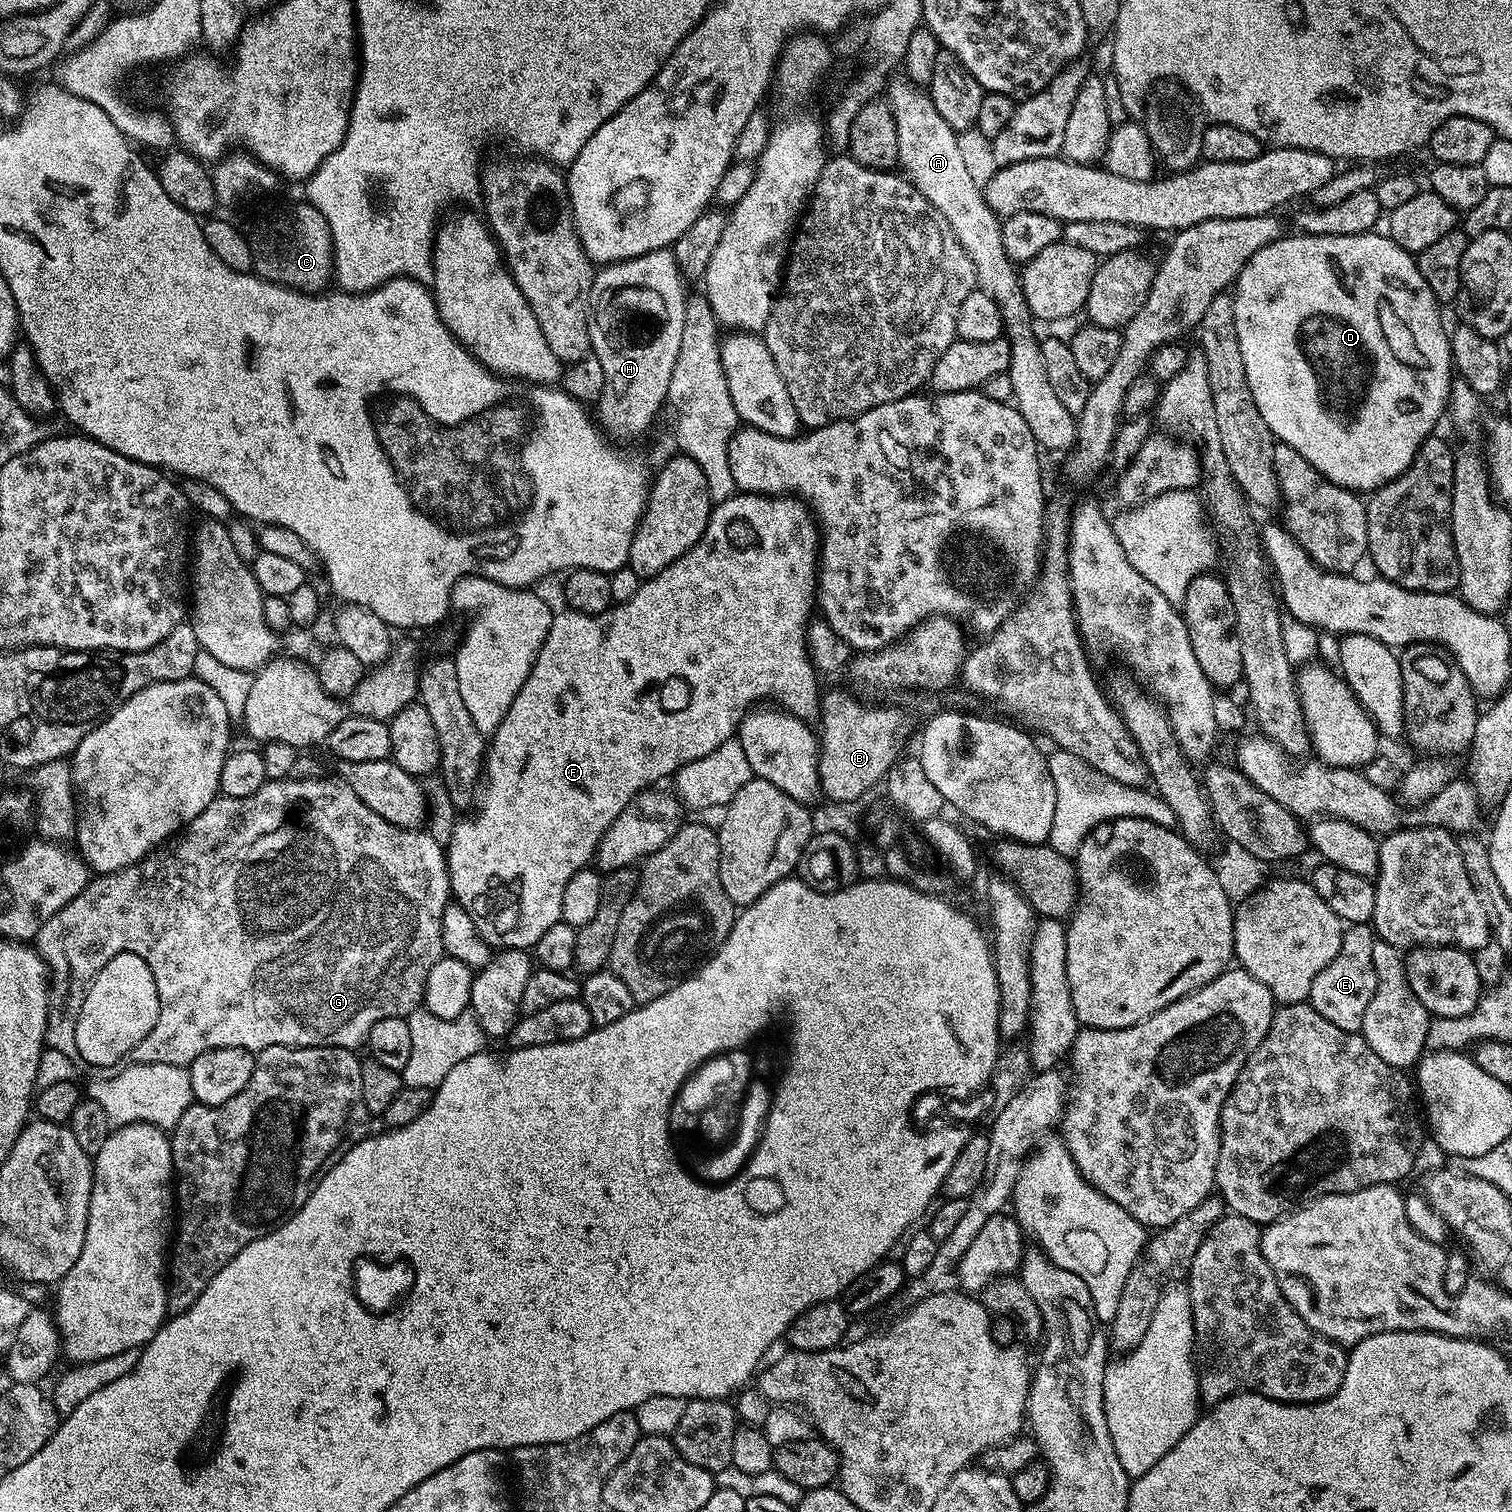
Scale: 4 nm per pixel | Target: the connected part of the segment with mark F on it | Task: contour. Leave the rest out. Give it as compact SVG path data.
M740 492L729 497L726 500L721 500L715 505L708 519L706 530L702 534L702 538L694 547L686 554L682 554L682 558L678 558L674 562L670 562L670 566L666 566L666 570L662 570L656 576L649 576L643 581L638 590L638 594L634 594L634 598L630 598L624 604L616 604L608 609L608 611L591 616L590 614L582 614L581 612L573 612L571 610L557 611L552 617L552 625L546 634L546 642L542 642L542 650L538 650L538 658L534 662L534 666L530 670L530 674L526 678L526 682L522 682L522 690L518 690L517 697L510 704L510 708L506 711L502 722L497 726L496 731L490 736L490 743L486 748L486 759L483 764L482 775L482 792L484 790L484 801L480 804L480 813L477 816L472 816L469 820L460 820L452 828L452 837L449 838L448 844L446 840L446 859L448 862L448 877L450 878L450 886L452 887L452 896L455 903L460 904L466 910L466 914L470 914L470 918L474 922L474 926L478 930L478 934L488 944L492 945L493 949L503 950L505 948L519 948L528 950L535 945L536 937L541 936L545 928L550 927L553 922L560 920L560 895L562 890L566 890L566 882L570 882L570 878L579 868L585 867L595 857L596 848L600 844L600 840L606 834L608 827L614 822L614 818L618 818L618 814L622 814L622 810L626 810L626 806L639 793L659 782L663 776L671 777L682 766L686 766L690 762L694 762L698 758L706 758L706 754L710 754L710 750L718 750L718 746L722 746L722 742L733 739L737 735L741 720L748 711L761 702L775 702L783 711L793 712L796 717L805 722L812 722L819 717L820 701L822 699L822 687L816 681L818 671L808 655L808 642L806 639L806 629L810 624L808 615L814 612L814 601L817 599L816 586L818 583L818 557L822 551L822 536L818 531L817 521L814 519L813 513L810 511L805 501L791 495L783 496L761 496L759 492Z

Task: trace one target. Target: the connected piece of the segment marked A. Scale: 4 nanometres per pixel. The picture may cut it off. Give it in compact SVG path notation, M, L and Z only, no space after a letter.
M907 78L901 80L891 79L886 88L886 99L894 110L895 126L897 127L899 158L898 162L912 185L942 214L950 223L950 228L954 230L955 237L966 254L969 254L974 262L977 289L984 292L998 302L1002 310L1005 333L1011 342L1011 364L1006 373L1007 380L1014 394L1013 401L1022 418L1025 419L1031 433L1034 434L1036 443L1039 447L1044 447L1054 452L1071 451L1075 447L1077 438L1077 426L1075 413L1066 409L1058 399L1058 394L1050 385L1048 367L1041 354L1040 340L1034 334L1032 326L1032 315L1028 303L1025 300L1024 290L1020 284L1019 273L1002 245L1002 220L996 212L990 210L986 202L983 189L974 180L974 176L968 166L966 154L959 142L959 135L948 126L946 120L938 112L934 102L927 93L919 86Z

